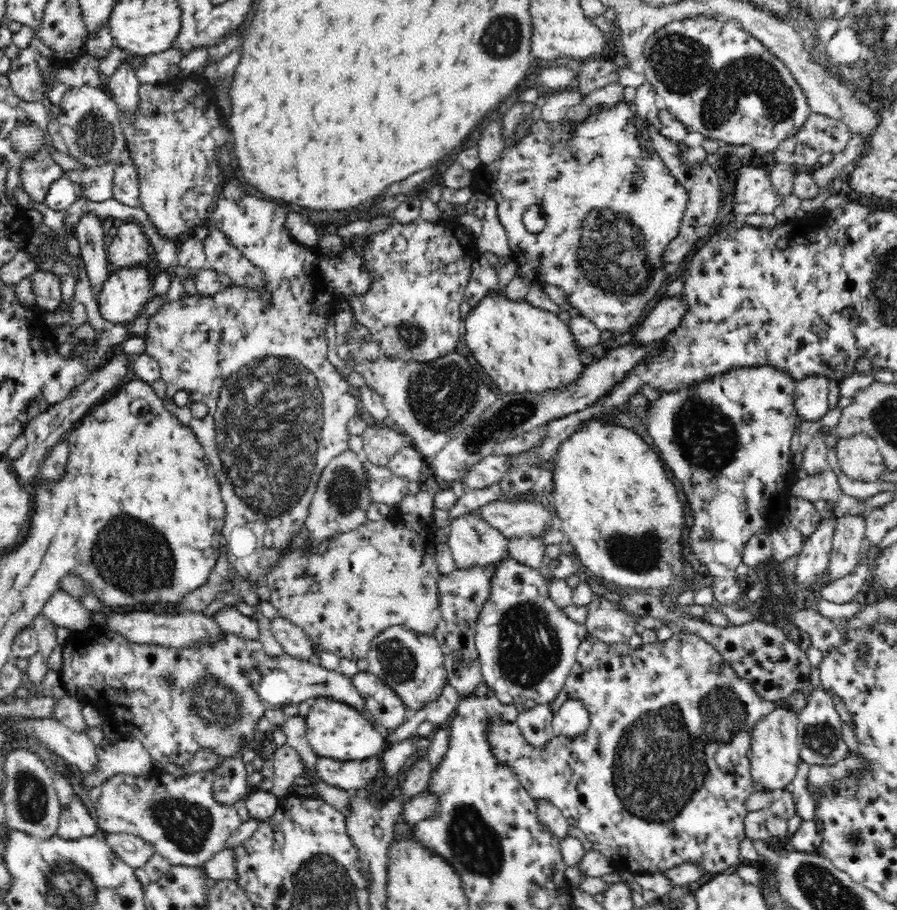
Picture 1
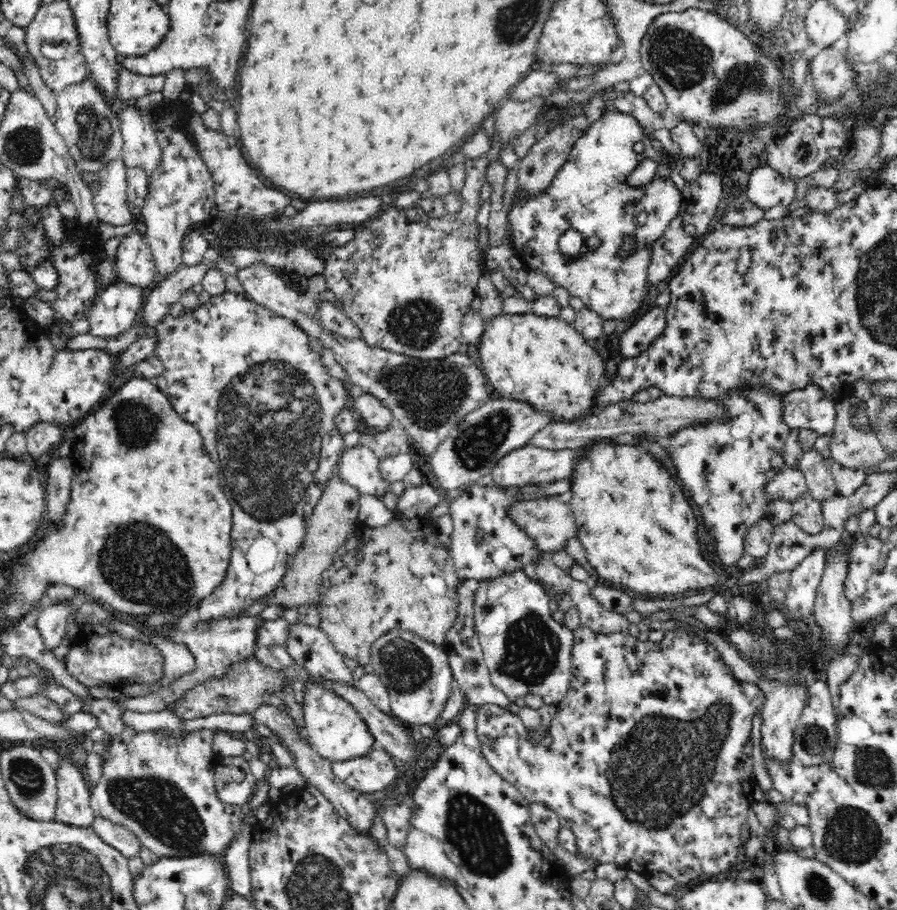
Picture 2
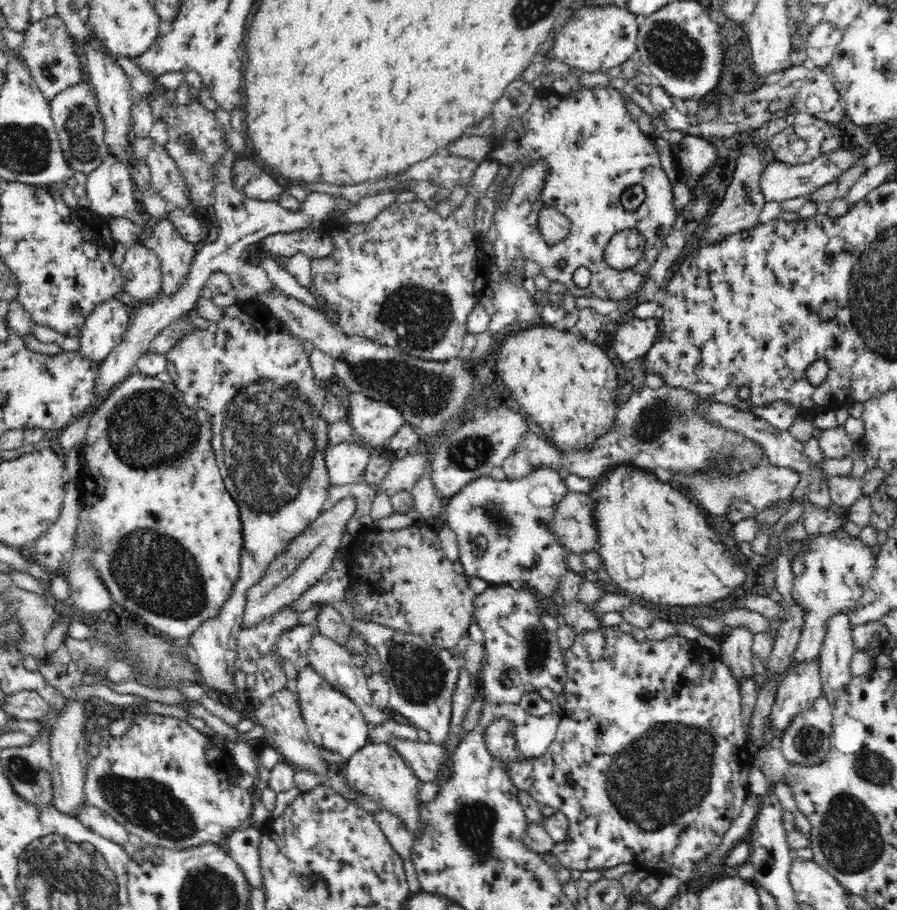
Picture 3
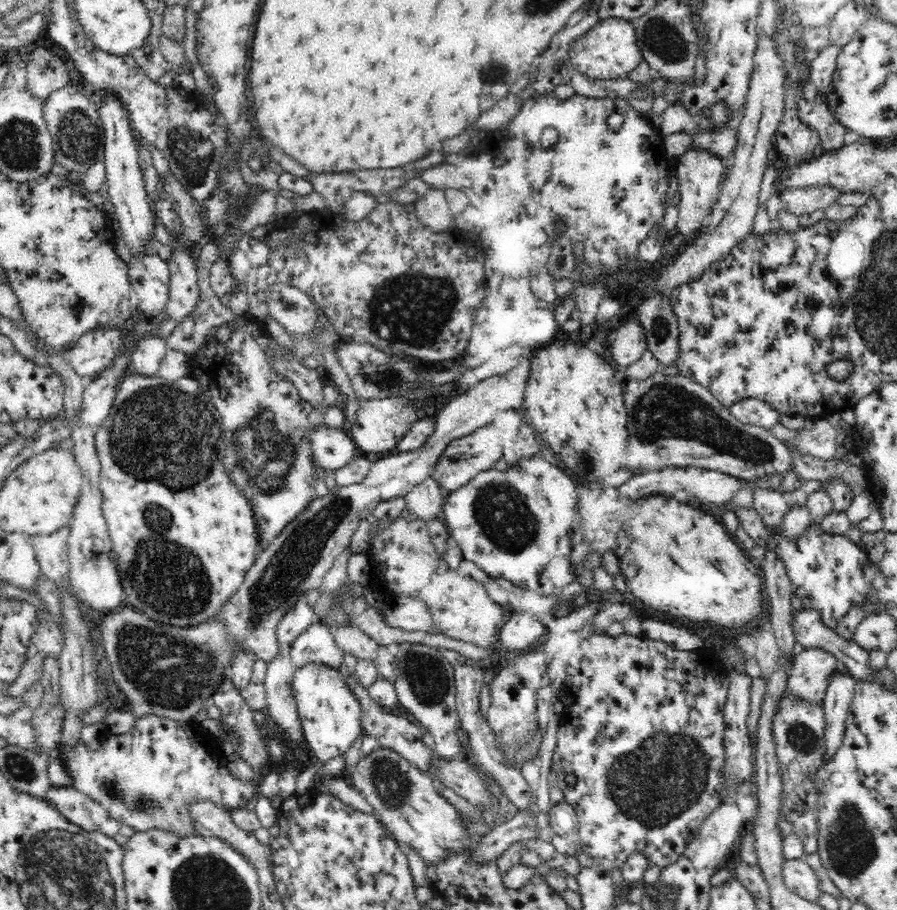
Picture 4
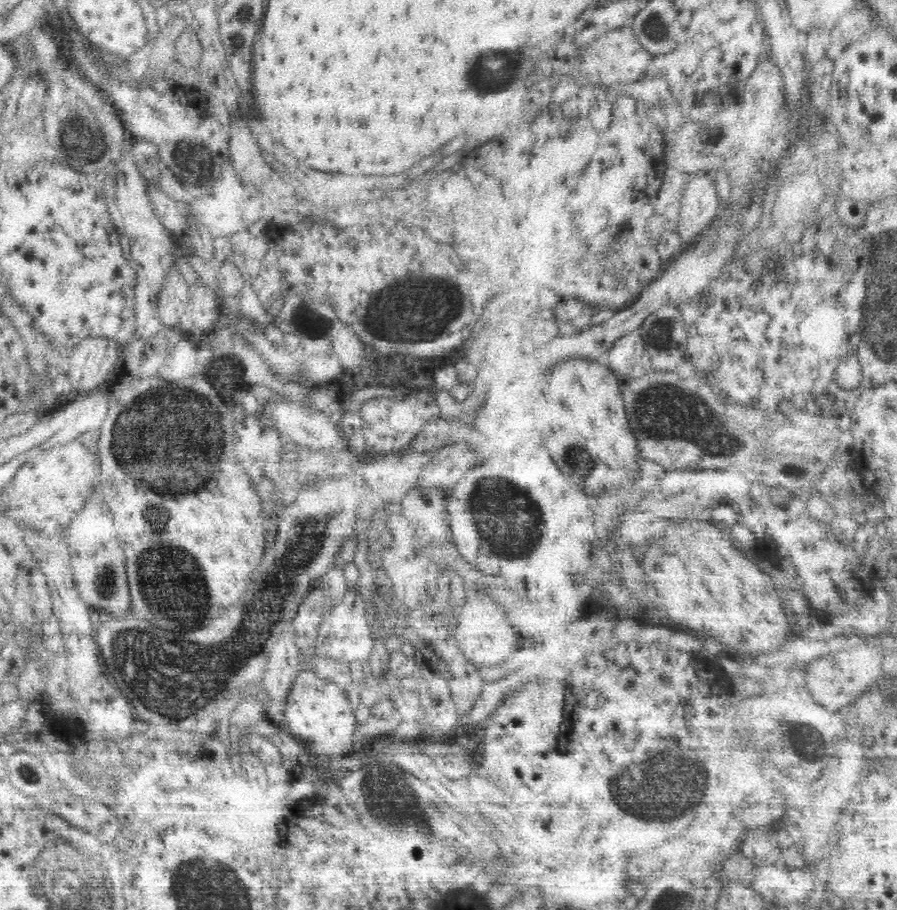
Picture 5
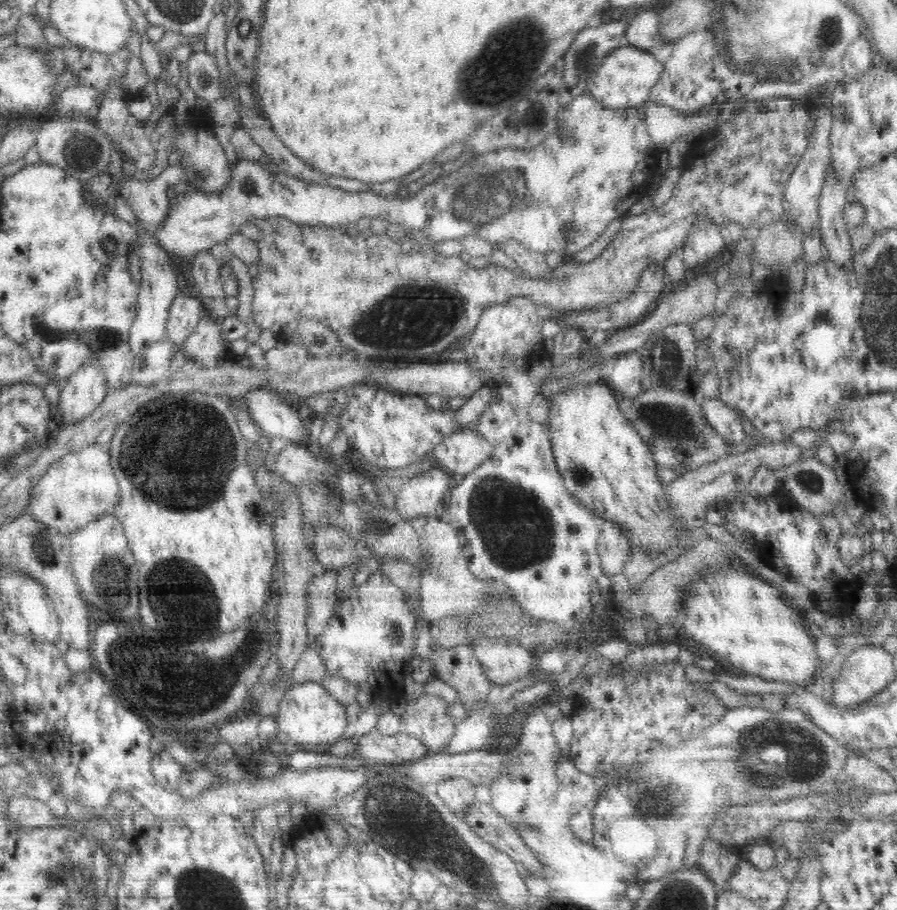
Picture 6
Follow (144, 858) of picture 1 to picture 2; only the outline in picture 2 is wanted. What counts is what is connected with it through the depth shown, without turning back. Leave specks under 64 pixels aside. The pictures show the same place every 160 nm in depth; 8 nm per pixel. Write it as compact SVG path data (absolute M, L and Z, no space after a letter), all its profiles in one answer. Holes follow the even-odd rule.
M97 816L92 821L91 829L111 847L116 848L126 858L130 859L139 854L140 841L127 829L104 817Z

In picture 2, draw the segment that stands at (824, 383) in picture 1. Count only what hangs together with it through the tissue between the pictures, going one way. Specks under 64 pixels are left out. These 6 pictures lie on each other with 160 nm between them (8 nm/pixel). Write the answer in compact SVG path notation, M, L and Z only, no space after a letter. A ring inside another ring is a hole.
M814 384L782 397L781 419L789 428L808 428L819 435L830 434L837 416L836 401Z

